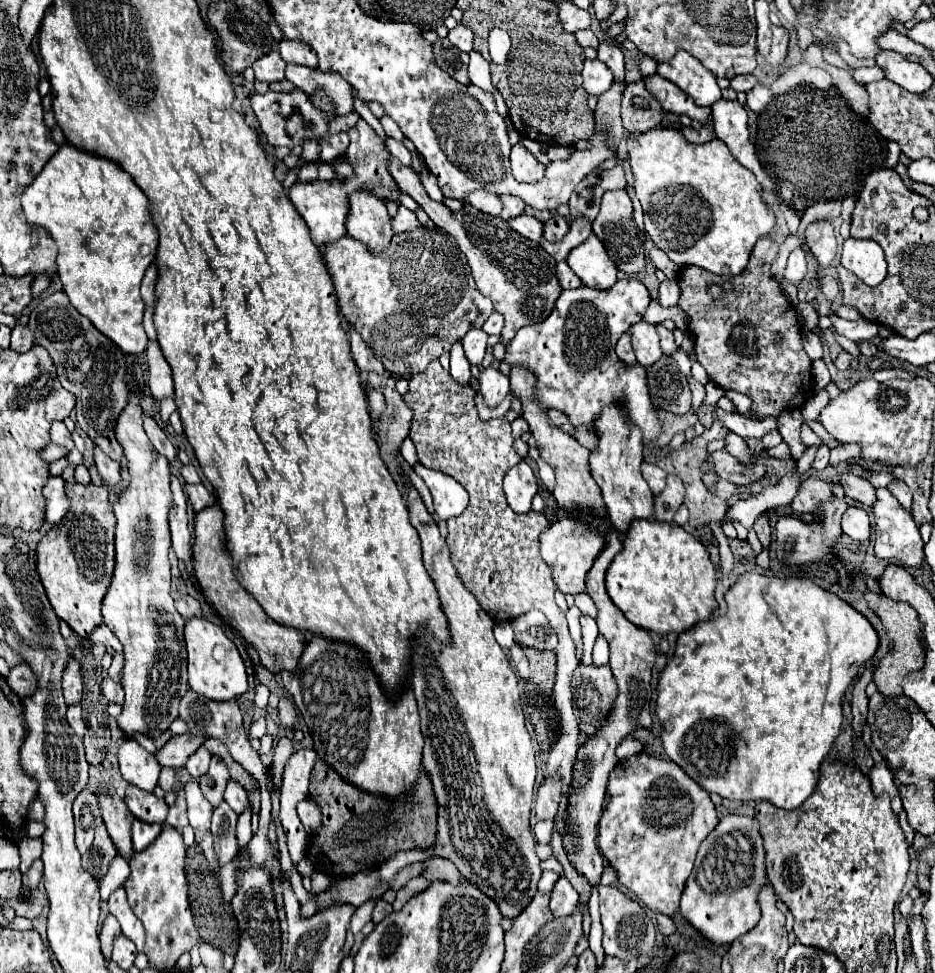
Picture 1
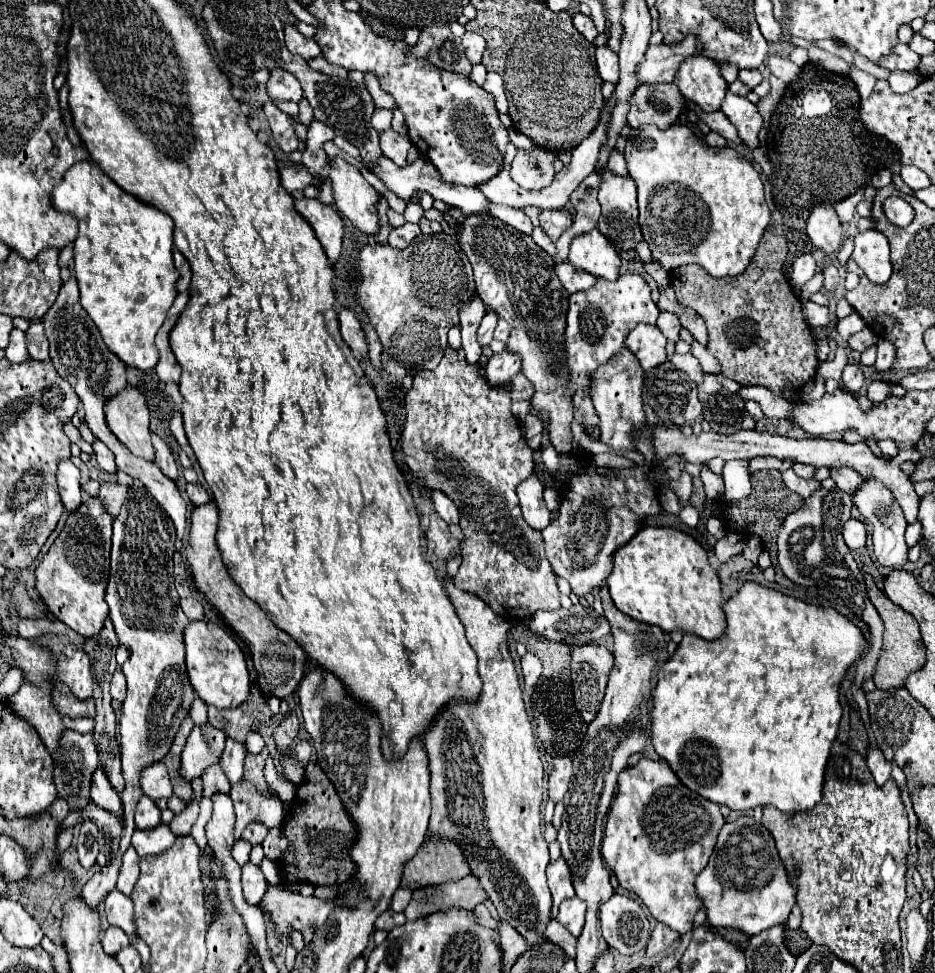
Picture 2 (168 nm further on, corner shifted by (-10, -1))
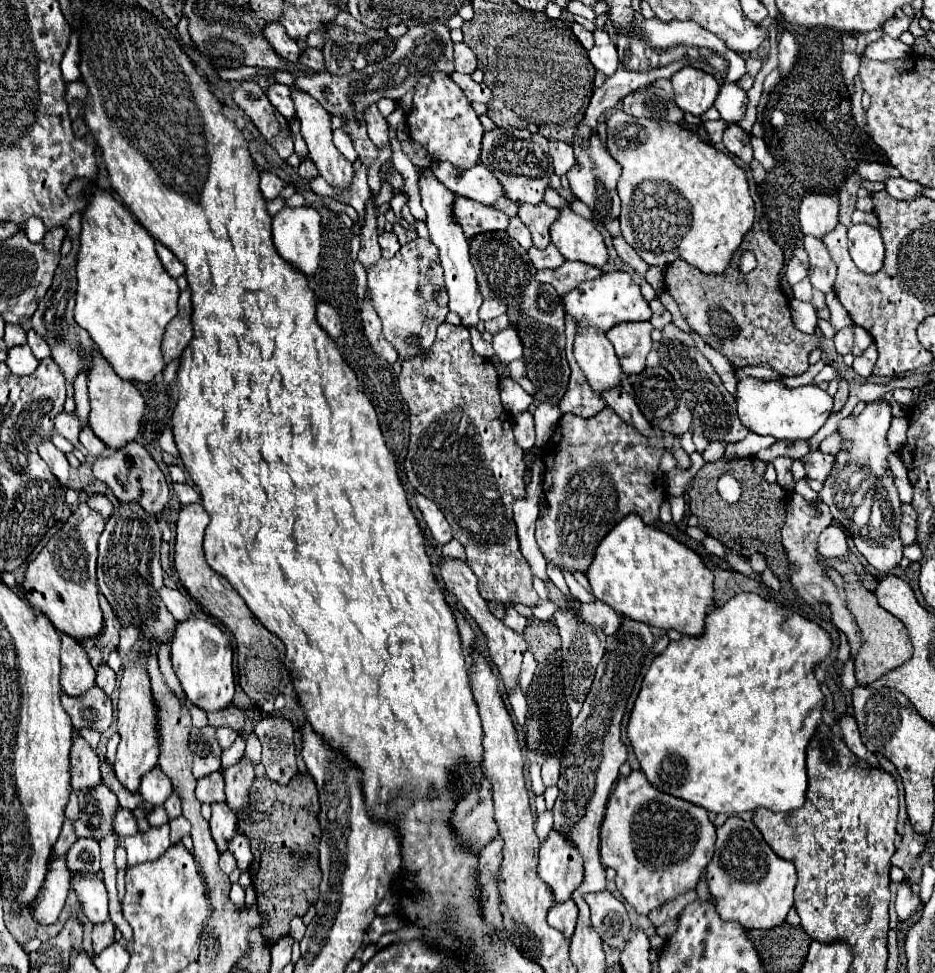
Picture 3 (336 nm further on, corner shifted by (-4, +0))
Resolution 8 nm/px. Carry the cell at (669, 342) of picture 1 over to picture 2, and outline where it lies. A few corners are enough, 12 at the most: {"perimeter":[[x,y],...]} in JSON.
{"perimeter":[[661,312],[657,318],[665,338],[679,340],[679,318],[671,312]]}

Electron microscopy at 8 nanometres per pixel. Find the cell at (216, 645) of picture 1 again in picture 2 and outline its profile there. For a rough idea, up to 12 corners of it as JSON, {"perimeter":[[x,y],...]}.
{"perimeter":[[209,620],[183,630],[195,694],[217,708],[249,696],[239,644]]}

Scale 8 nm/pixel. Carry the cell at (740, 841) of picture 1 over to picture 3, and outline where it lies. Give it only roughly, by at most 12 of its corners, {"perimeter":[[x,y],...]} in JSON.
{"perimeter":[[753,821],[717,827],[705,871],[717,913],[773,929],[793,907],[791,861]]}

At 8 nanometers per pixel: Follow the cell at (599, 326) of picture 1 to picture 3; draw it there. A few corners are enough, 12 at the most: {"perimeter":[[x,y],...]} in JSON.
{"perimeter":[[625,271],[603,273],[563,297],[579,329],[603,333],[649,321]]}

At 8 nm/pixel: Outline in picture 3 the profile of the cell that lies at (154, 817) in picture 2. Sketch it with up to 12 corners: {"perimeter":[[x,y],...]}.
{"perimeter":[[117,809],[113,827],[125,837],[139,831],[131,809]]}

